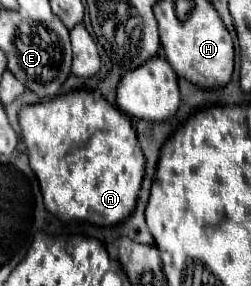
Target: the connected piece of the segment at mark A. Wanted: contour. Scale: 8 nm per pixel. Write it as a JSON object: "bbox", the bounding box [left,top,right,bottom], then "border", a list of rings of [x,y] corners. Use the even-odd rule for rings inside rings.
{"bbox":[18,90,144,226],"border":[[[74,90],[48,102],[24,104],[18,110],[18,124],[30,158],[30,168],[40,182],[44,206],[62,222],[80,218],[98,226],[112,226],[134,212],[144,178],[144,154],[138,146],[130,118],[112,106],[100,92]]]}

